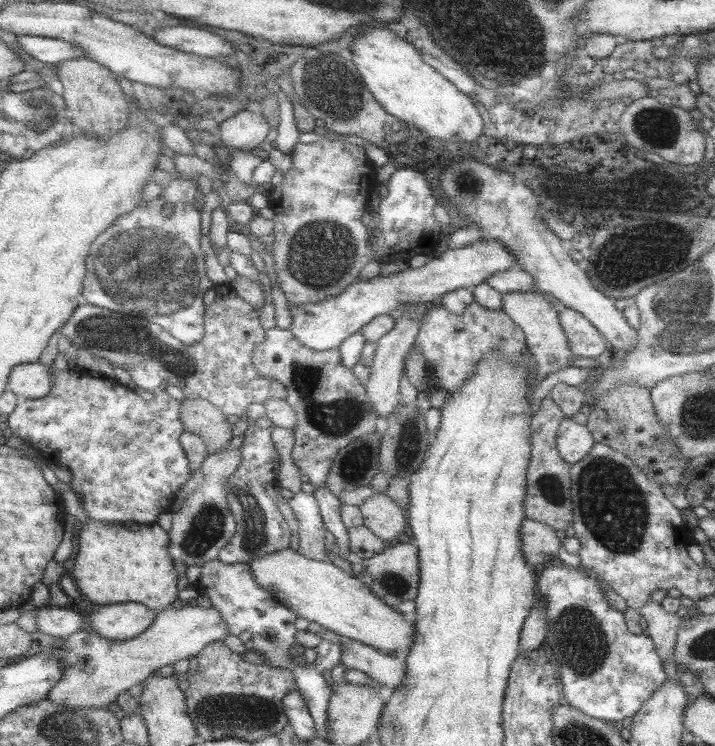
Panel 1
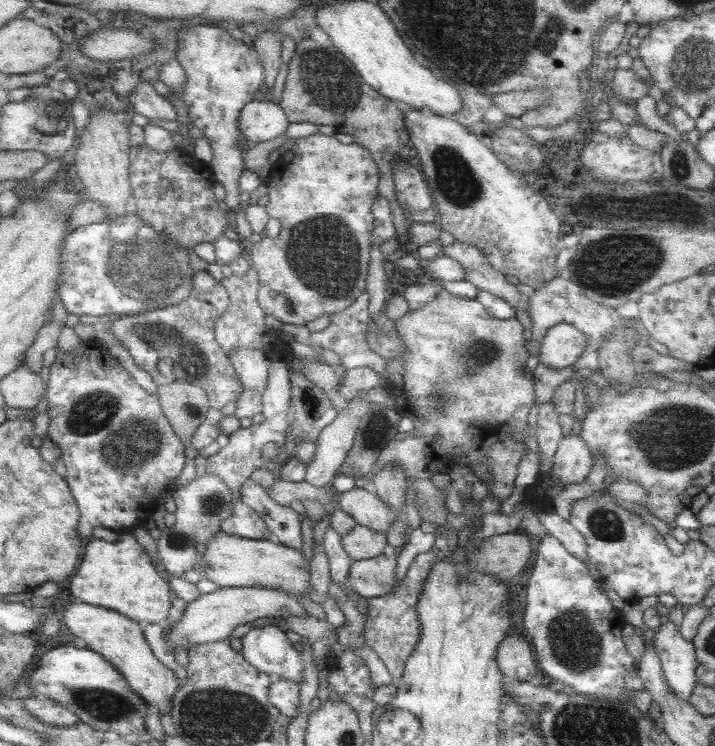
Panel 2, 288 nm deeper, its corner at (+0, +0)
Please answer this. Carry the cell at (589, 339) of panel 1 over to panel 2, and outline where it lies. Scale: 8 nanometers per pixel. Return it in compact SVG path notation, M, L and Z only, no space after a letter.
M573 324L553 326L541 344L541 362L555 370L571 368L589 348L589 338Z

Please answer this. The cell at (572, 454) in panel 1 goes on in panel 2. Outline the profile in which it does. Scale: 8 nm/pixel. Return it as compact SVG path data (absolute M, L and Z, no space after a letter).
M581 434L565 436L557 454L555 454L555 478L565 486L585 484L589 476L593 476L595 468L595 454L591 452L589 444Z

